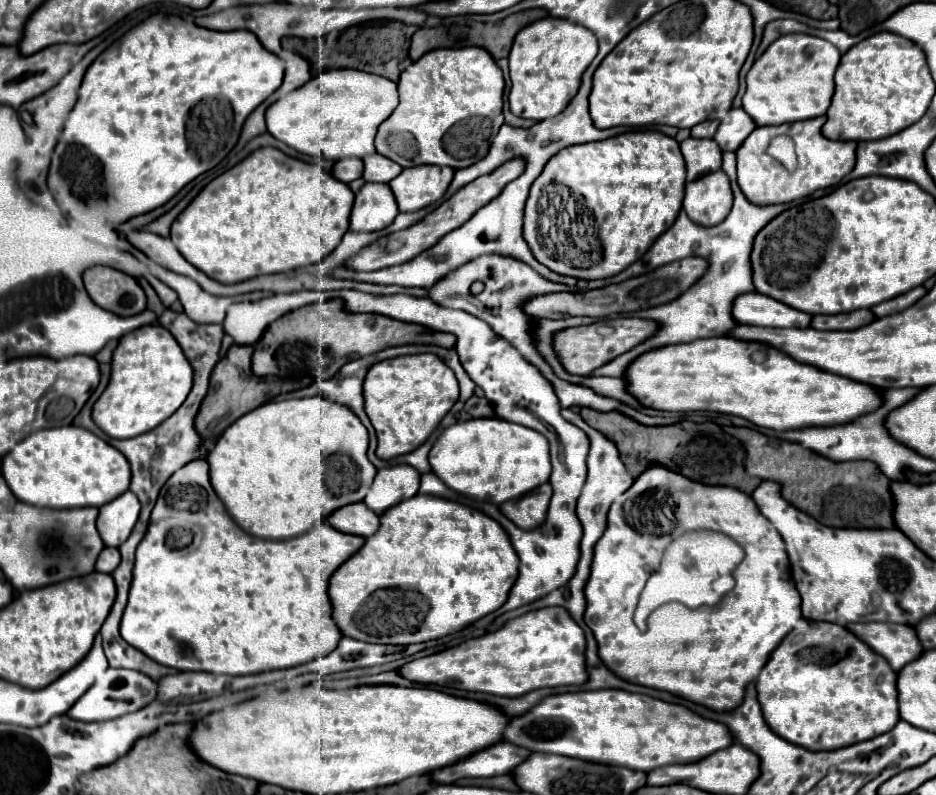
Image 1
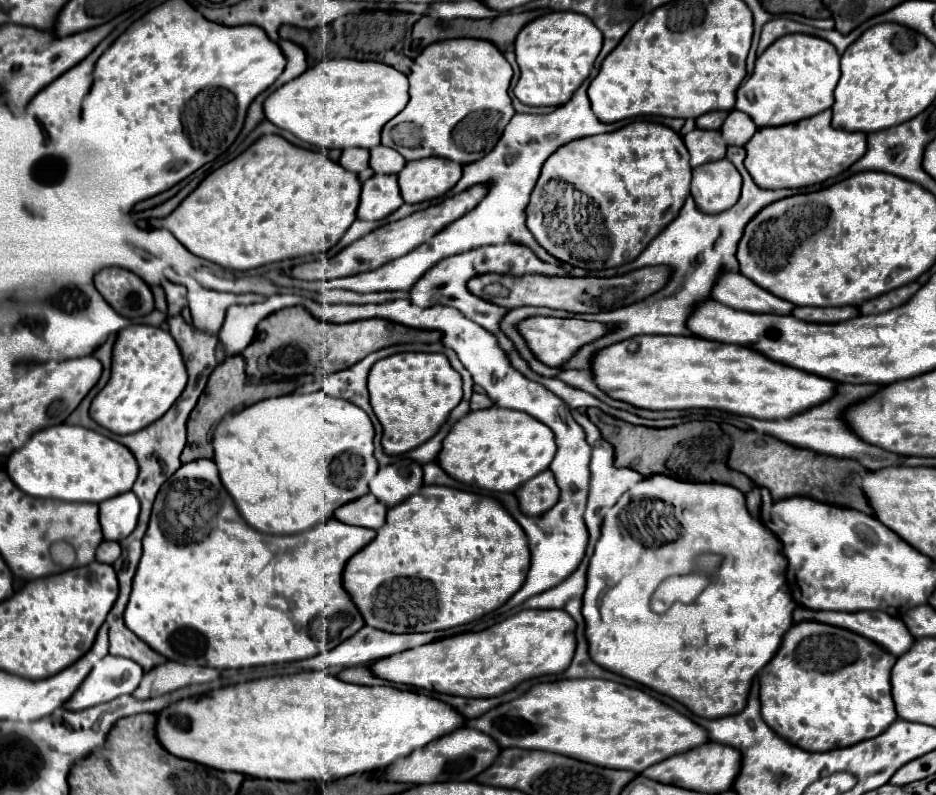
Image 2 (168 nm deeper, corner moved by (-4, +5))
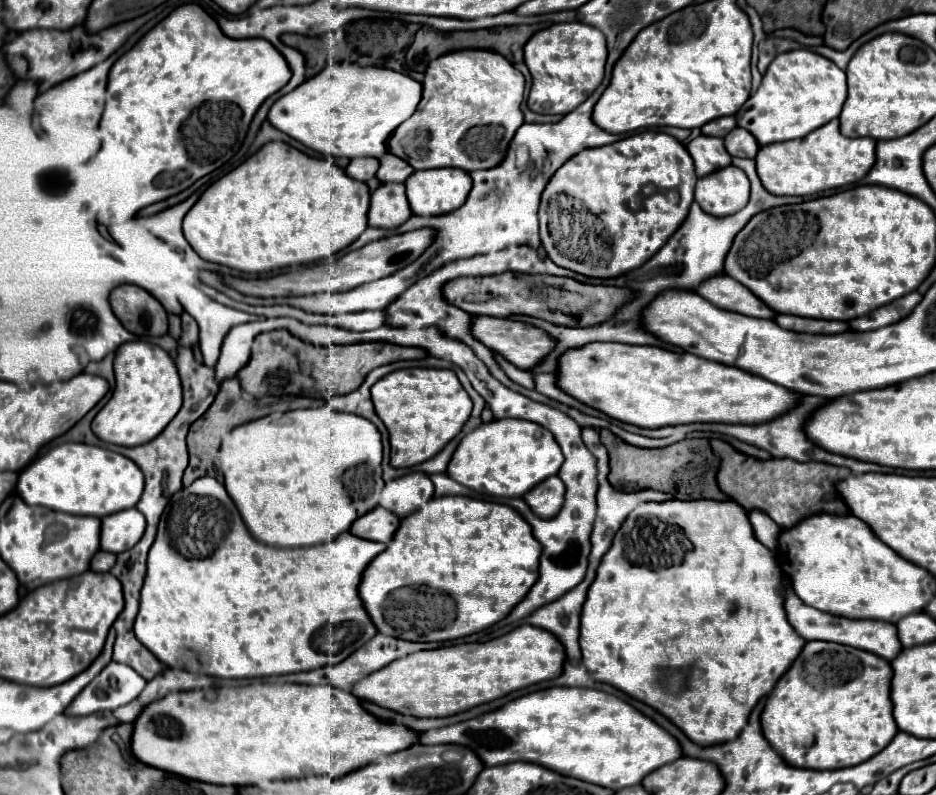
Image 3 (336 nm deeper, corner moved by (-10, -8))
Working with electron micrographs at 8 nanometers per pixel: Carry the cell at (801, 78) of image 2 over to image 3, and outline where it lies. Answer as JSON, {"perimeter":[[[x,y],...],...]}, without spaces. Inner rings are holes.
{"perimeter":[[[792,50],[778,54],[768,66],[760,88],[738,110],[736,120],[740,128],[746,128],[756,136],[758,144],[786,142],[804,138],[812,130],[838,118],[846,100],[846,74],[828,58],[810,50]]]}

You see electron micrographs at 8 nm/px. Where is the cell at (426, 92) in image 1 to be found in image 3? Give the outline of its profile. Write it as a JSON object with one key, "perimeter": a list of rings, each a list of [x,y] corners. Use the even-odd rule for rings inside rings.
{"perimeter":[[[458,50],[442,54],[432,60],[424,78],[424,94],[418,110],[410,116],[410,120],[402,122],[390,142],[388,148],[398,158],[410,162],[414,170],[428,168],[462,168],[466,172],[486,170],[498,166],[508,152],[508,144],[514,138],[516,130],[524,124],[524,116],[520,104],[524,100],[526,80],[520,70],[516,70],[502,54],[492,50]]]}

